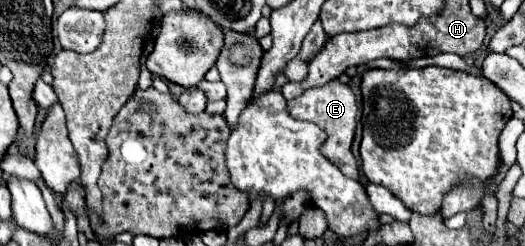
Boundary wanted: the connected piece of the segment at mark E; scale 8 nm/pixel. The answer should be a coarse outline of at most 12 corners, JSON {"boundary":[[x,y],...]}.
{"boundary":[[338,80],[288,102],[294,118],[328,132],[324,156],[362,180],[350,150],[354,92]]}

